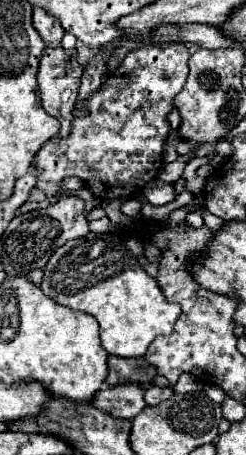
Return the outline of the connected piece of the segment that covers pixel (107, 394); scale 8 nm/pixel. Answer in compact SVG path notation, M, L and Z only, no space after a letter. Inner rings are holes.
M120 384L118 388L104 388L94 398L94 406L116 418L132 420L144 406L144 392L132 384Z

